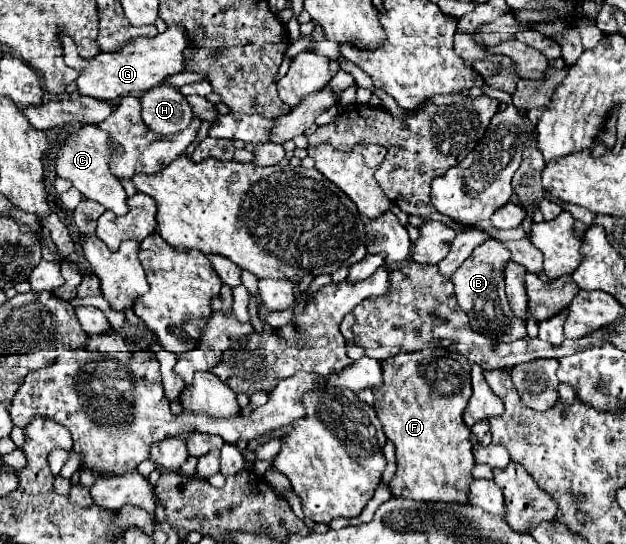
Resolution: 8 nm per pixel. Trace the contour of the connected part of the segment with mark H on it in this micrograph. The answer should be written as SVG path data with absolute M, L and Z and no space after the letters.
M160 85L158 89L150 89L150 93L140 97L140 103L142 119L154 133L170 135L186 129L192 121L192 107L176 87Z

